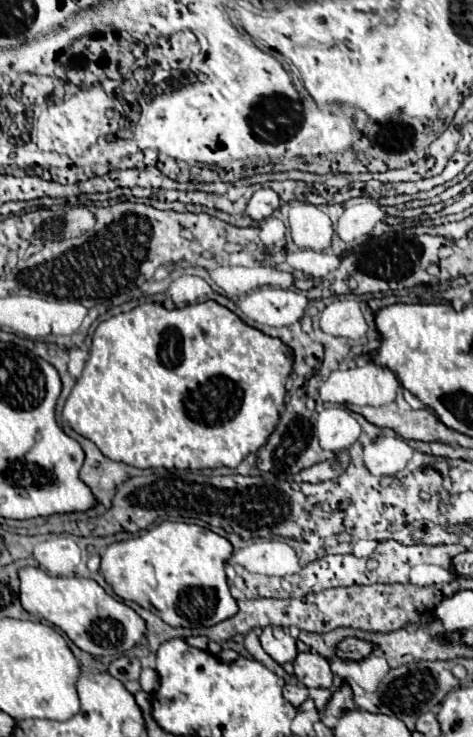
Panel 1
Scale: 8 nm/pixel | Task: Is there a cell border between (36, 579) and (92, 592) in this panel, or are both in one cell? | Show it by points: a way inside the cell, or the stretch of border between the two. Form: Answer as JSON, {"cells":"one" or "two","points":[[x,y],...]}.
{"cells":"one","points":[[66,605]]}

